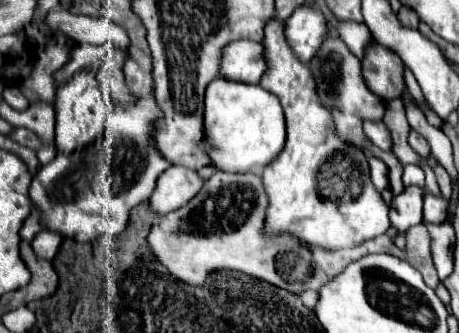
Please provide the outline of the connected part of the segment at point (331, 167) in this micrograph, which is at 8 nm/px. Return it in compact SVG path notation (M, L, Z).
M271 19L265 25L263 47L267 71L263 73L259 85L279 97L287 119L287 141L283 153L279 153L279 157L275 157L275 161L271 161L271 165L267 165L267 169L263 171L263 187L269 199L263 235L273 237L287 233L297 237L299 241L305 241L307 245L319 245L327 251L355 247L367 239L383 235L389 229L389 205L383 203L381 195L371 185L367 157L359 147L347 145L339 141L339 137L335 137L335 131L331 129L331 115L327 115L327 109L323 109L319 101L311 71L307 69L307 65L297 61L283 37L283 21Z

